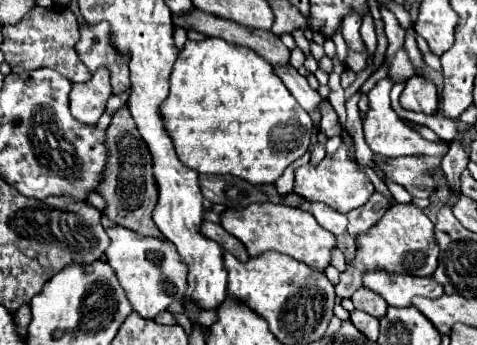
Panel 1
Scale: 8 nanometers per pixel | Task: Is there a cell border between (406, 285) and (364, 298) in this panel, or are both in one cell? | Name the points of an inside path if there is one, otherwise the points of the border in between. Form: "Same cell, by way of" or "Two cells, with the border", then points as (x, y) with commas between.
Two cells, with the border (363, 285), (366, 288), (370, 288), (370, 290), (374, 290), (376, 294), (380, 294), (380, 296), (384, 298), (384, 300), (389, 304), (389, 306)

